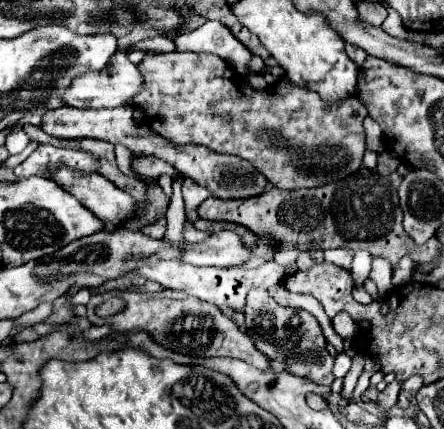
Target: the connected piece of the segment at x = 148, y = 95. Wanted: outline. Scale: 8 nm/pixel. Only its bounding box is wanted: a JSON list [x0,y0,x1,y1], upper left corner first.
[128,53,366,189]

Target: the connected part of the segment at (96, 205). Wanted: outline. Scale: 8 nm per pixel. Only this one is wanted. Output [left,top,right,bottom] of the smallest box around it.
[52,165,138,221]

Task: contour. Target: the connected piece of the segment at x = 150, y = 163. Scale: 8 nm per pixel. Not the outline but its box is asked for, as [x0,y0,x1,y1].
[132,155,178,179]

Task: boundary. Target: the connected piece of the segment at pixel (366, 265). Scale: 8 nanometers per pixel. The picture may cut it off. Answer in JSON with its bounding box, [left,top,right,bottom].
[350,251,372,285]

